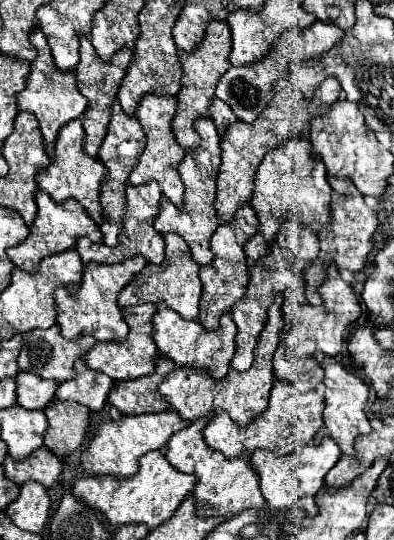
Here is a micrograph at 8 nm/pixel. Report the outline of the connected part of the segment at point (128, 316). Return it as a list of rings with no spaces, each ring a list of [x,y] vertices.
[[[153,303],[145,305],[135,305],[123,309],[125,321],[129,325],[129,335],[123,343],[97,343],[89,353],[87,353],[87,365],[95,371],[101,371],[109,375],[113,381],[133,381],[143,375],[149,375],[157,367],[157,347],[153,343],[153,323],[151,315],[157,311]]]

